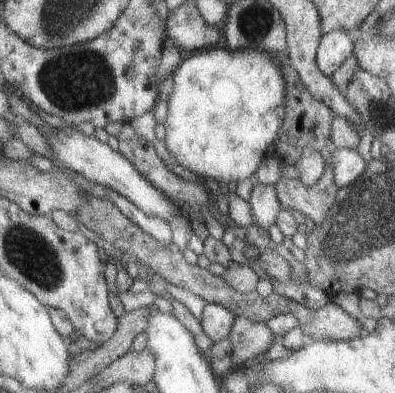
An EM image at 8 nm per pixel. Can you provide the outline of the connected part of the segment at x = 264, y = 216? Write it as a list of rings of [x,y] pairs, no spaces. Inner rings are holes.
[[[257,183],[252,186],[246,201],[250,207],[252,225],[258,229],[267,230],[281,210],[272,185],[263,186]]]

